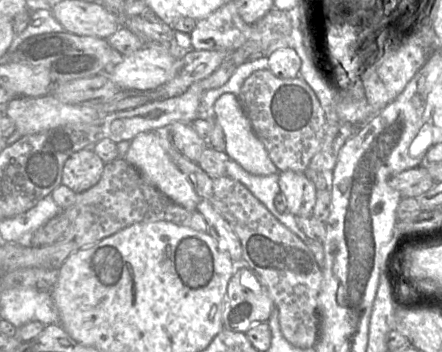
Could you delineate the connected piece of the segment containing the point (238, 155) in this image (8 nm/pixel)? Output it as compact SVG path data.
M231 93L219 96L213 105L213 116L222 128L225 153L230 160L238 163L245 171L253 175L267 176L278 172L263 144L254 133L238 96Z

